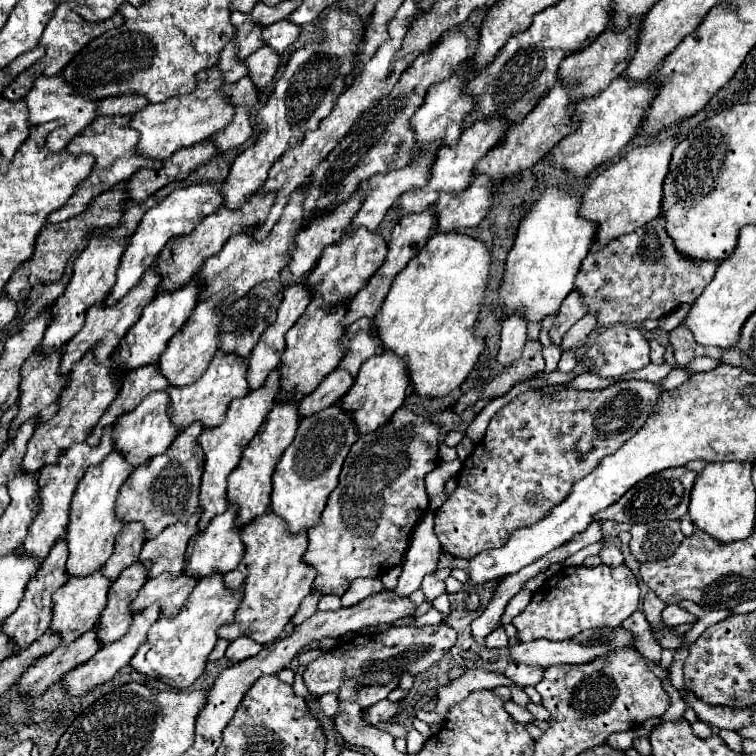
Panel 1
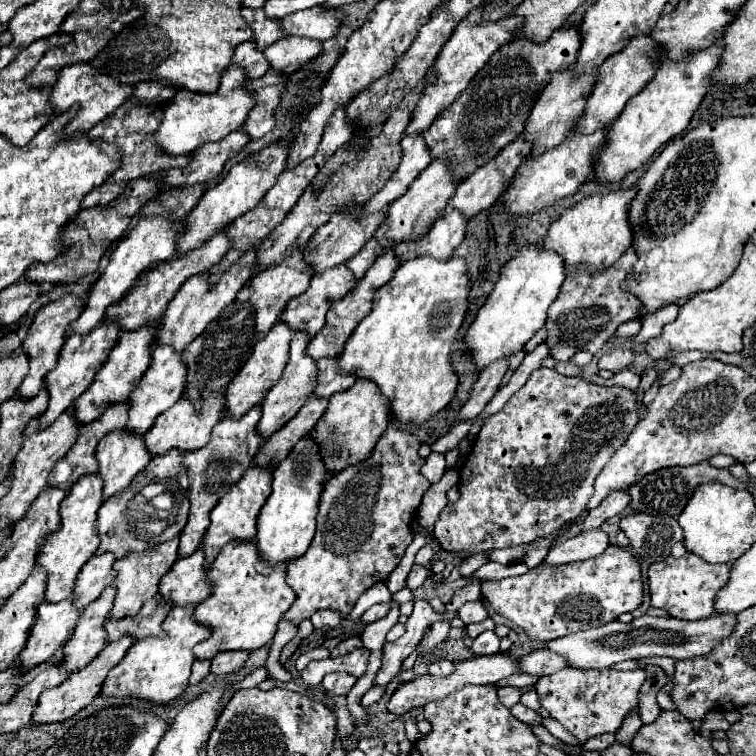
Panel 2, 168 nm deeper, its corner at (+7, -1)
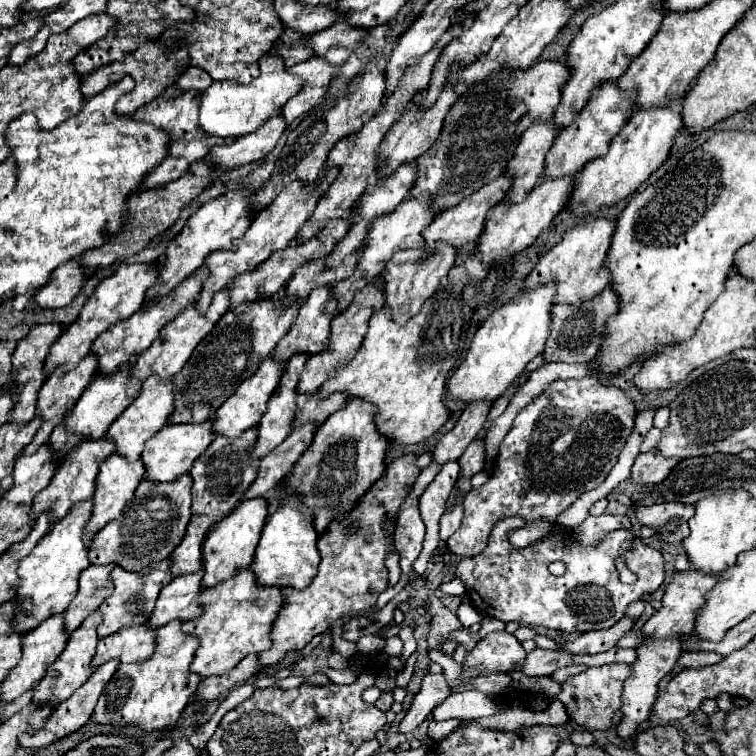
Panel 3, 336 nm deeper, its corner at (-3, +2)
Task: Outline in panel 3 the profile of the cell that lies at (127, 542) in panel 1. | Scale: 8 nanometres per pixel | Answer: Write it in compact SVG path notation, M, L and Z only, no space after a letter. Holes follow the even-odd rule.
M105 564L105 566L89 566L83 570L79 578L79 594L75 596L75 602L65 610L65 626L67 632L73 632L75 628L81 626L81 622L95 612L103 598L107 598L113 590L111 586L111 570L115 564Z

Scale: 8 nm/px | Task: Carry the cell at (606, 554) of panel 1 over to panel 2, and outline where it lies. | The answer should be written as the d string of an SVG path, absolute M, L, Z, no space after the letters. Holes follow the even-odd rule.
M591 529L589 533L579 533L571 539L557 541L549 555L545 557L545 563L549 565L561 565L571 561L585 561L601 555L609 545L609 537L603 529Z

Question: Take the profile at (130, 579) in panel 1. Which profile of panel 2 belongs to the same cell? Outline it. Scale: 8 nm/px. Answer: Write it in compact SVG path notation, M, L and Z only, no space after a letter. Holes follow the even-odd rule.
M107 587L97 601L93 601L87 609L83 609L77 627L73 631L73 637L65 643L61 649L61 665L65 665L67 673L79 671L81 667L87 667L107 645L107 633L103 629L103 623L107 619L109 609L113 607L115 591L113 587Z

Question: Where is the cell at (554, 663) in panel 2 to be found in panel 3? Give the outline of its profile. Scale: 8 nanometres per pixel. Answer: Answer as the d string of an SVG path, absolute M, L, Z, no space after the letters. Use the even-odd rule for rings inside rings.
M623 616L621 622L617 622L611 628L587 632L587 634L581 634L573 642L559 644L559 650L567 652L567 654L599 654L599 652L607 652L607 650L611 650L615 646L615 638L619 638L619 634L623 634L623 630L629 630L633 624L635 624L633 618Z

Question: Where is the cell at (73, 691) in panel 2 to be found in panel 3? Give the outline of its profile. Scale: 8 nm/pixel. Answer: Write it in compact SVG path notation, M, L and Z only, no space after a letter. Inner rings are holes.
M109 660L109 662L105 662L103 666L99 666L99 668L91 674L91 678L89 678L79 690L75 690L71 698L67 698L67 702L61 702L61 704L55 706L51 718L47 720L47 724L45 724L41 730L37 730L37 732L33 732L33 734L25 732L25 734L21 736L21 740L19 740L19 744L25 746L25 748L43 748L43 746L49 746L51 742L55 742L55 740L59 740L59 738L63 738L63 736L67 736L67 734L79 730L79 728L93 716L97 698L101 696L105 684L107 684L107 682L111 680L111 676L115 674L117 666L119 666L119 660Z

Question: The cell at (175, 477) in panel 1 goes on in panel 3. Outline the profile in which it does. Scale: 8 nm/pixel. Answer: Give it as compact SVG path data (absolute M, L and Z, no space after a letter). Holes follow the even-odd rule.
M189 474L173 480L173 482L153 482L143 480L135 490L135 500L149 500L153 496L165 496L171 500L171 514L165 512L149 512L145 502L129 502L121 514L121 518L107 522L99 534L93 536L91 544L91 562L93 564L119 564L125 570L143 570L151 562L161 562L167 558L183 540L185 528L191 520L191 484L193 478Z

